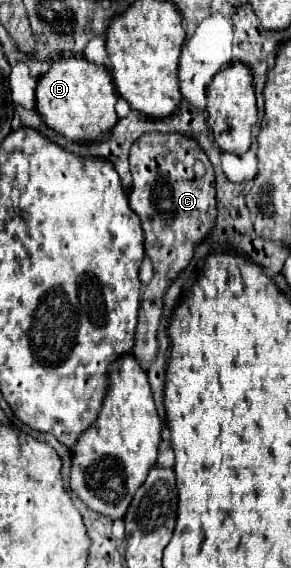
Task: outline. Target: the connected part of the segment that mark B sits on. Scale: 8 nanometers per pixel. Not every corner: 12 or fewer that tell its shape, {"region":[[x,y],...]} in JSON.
{"region":[[85,56],[51,60],[37,114],[75,142],[117,122],[111,72]]}

